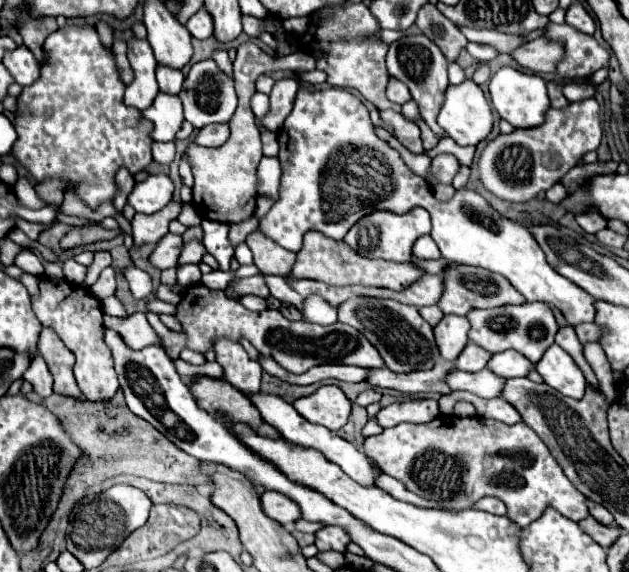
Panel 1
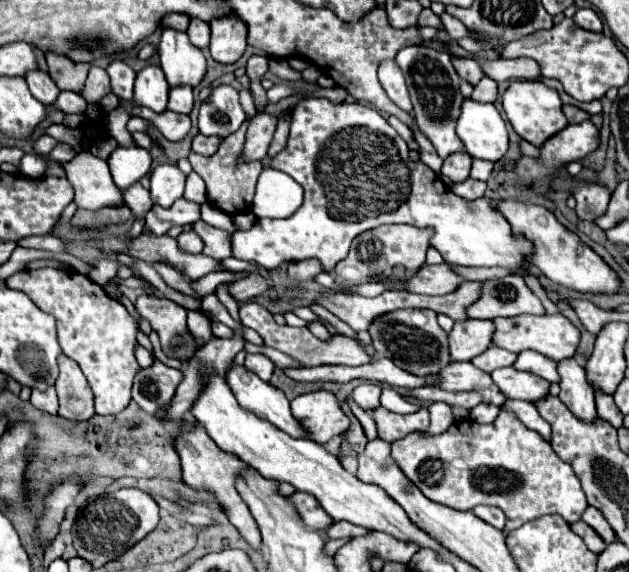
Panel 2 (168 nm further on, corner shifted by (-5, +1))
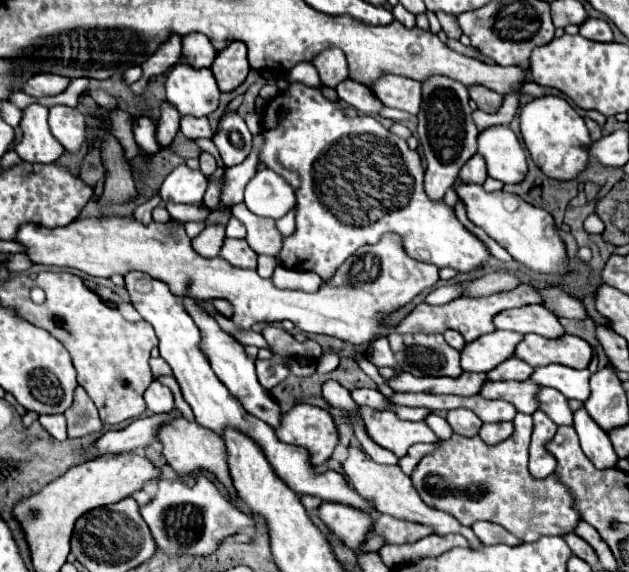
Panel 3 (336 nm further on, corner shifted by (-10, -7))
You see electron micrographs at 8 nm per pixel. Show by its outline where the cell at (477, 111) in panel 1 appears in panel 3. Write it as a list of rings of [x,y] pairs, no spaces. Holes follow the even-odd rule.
[[[506,126],[484,130],[478,136],[478,154],[484,156],[490,178],[504,184],[520,184],[528,174],[524,148]]]

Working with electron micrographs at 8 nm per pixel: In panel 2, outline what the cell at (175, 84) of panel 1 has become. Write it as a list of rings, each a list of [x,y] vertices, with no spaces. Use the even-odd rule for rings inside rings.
[[[177,86],[169,90],[169,110],[179,114],[189,114],[193,108],[193,92],[191,86]]]

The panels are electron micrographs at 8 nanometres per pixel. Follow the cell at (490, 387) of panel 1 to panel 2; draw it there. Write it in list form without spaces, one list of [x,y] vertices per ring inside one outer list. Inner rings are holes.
[[[501,368],[491,372],[493,382],[499,386],[499,390],[505,394],[505,398],[519,398],[527,402],[535,402],[549,394],[549,382],[529,374],[519,372],[515,368]]]

